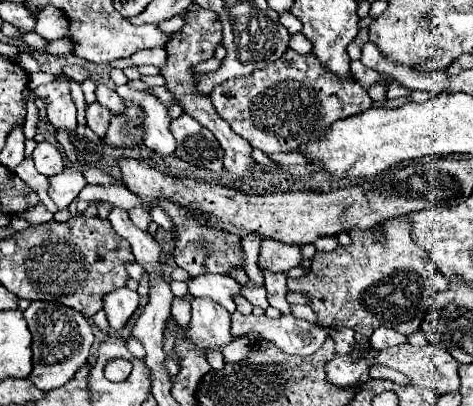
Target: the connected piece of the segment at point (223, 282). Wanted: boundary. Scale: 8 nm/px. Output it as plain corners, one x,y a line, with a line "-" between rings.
202,275
188,279
188,293
192,297
210,297
222,307
230,309
230,313
236,311
236,305
232,301
234,293
240,293
240,283
234,281
228,275

